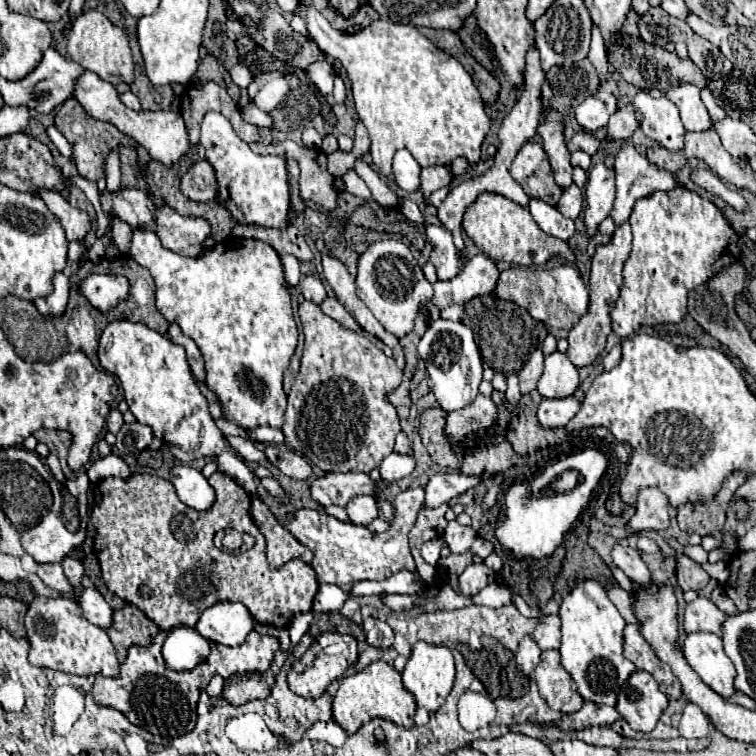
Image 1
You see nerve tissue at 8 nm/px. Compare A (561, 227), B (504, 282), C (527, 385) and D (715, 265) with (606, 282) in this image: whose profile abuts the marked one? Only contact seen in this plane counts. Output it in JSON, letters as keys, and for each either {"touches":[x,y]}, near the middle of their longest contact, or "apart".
{"A":"apart","B":{"touches":[586,310]},"C":"apart","D":{"touches":[622,276]}}

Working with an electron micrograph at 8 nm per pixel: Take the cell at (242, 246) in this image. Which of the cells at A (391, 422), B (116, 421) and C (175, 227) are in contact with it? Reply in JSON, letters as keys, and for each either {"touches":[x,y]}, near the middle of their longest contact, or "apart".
{"A":{"touches":[285,410]},"B":"apart","C":{"touches":[171,249]}}

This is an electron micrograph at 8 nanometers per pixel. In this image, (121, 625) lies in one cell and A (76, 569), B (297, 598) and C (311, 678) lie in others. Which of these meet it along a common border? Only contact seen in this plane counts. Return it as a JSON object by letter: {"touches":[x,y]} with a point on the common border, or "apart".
{"A":"apart","B":{"touches":[145,614]},"C":"apart"}

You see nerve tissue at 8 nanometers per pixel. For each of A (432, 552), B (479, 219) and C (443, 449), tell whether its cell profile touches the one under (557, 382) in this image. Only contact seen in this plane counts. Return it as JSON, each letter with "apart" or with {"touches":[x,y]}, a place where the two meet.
{"A":"apart","B":"apart","C":"apart"}

